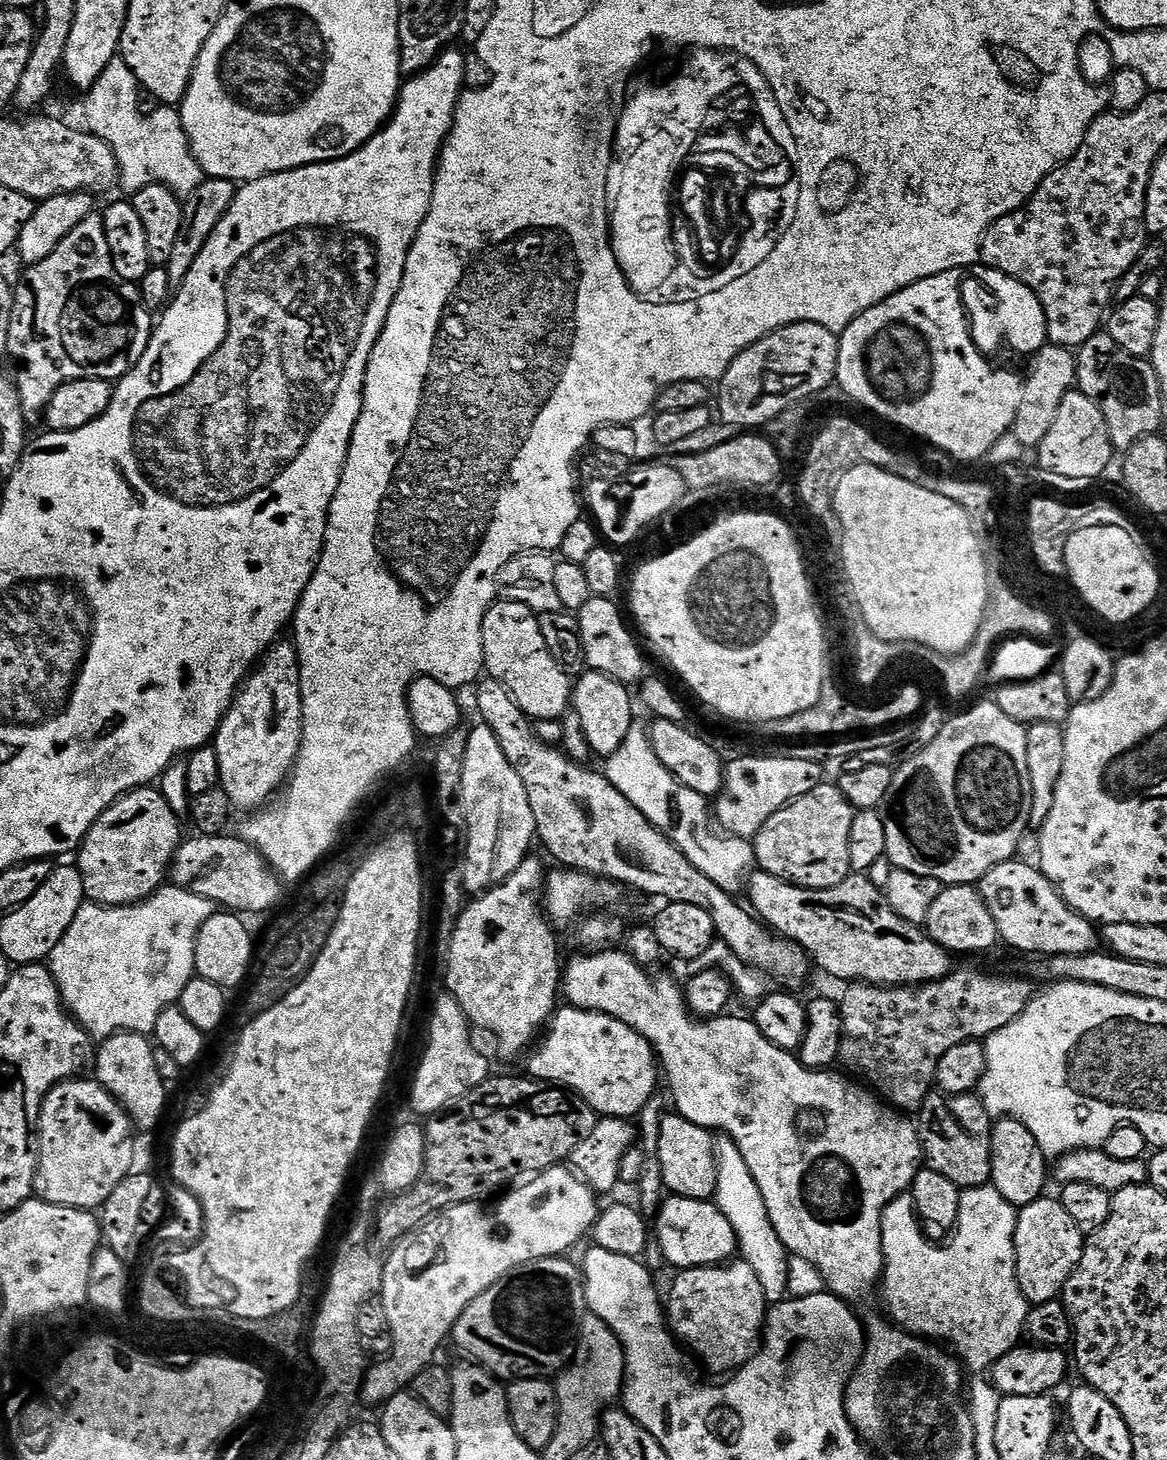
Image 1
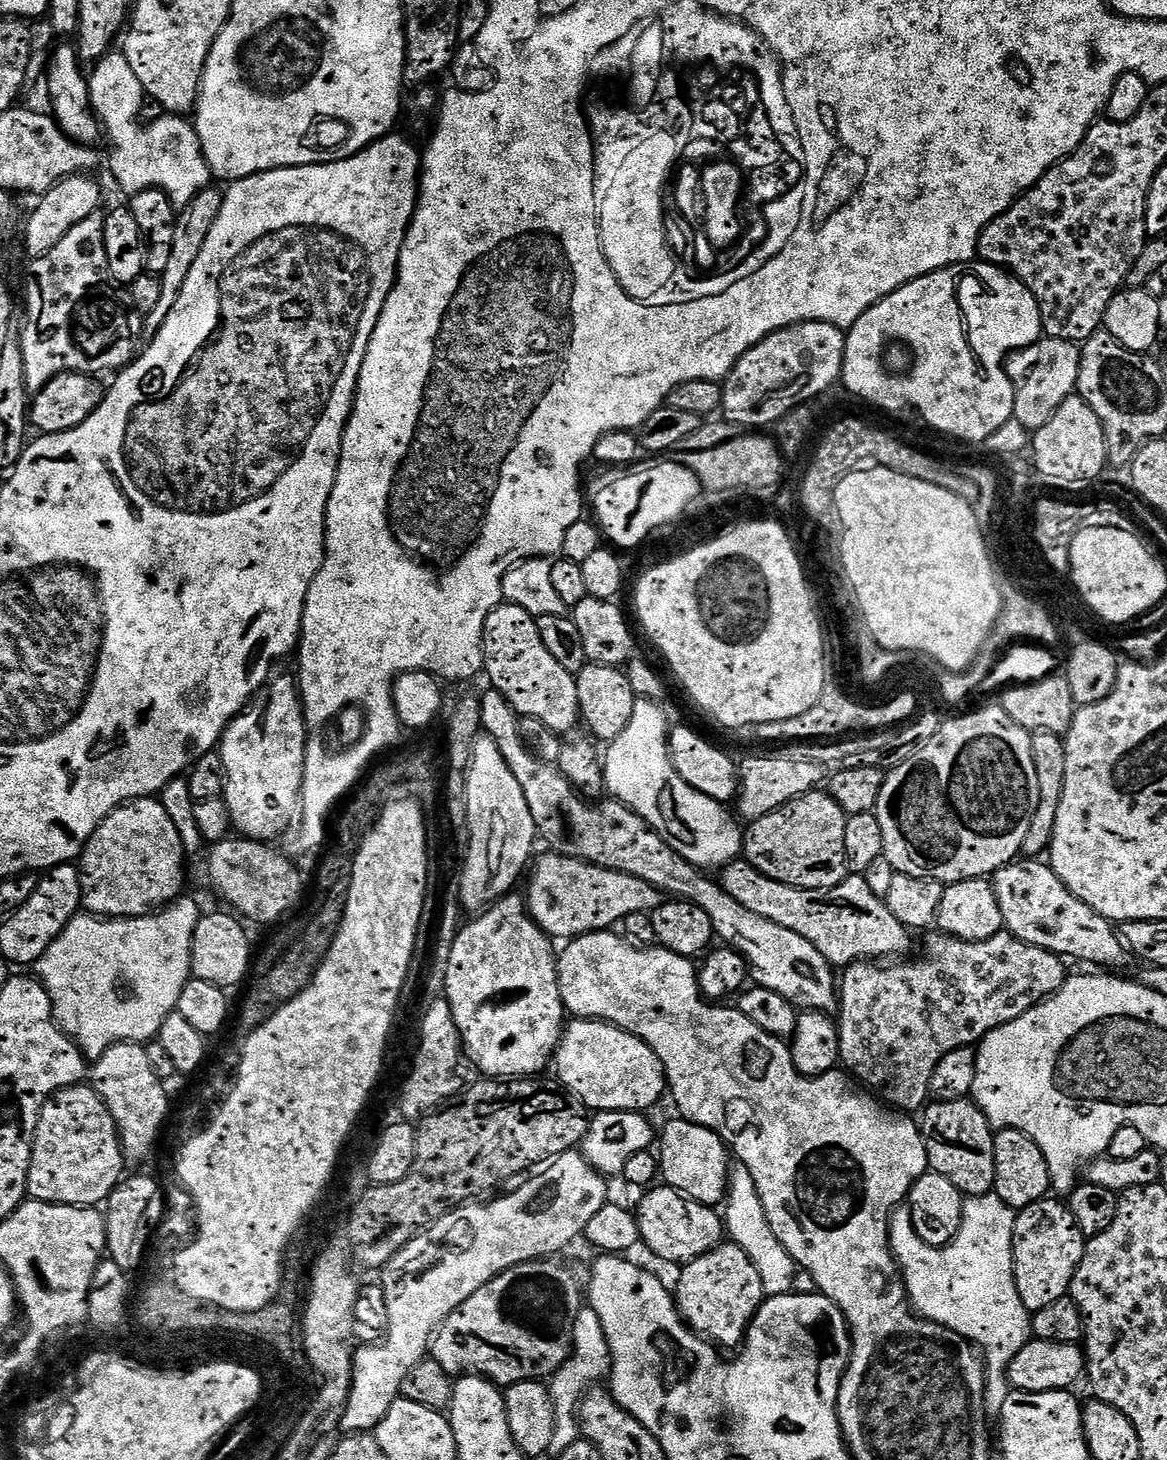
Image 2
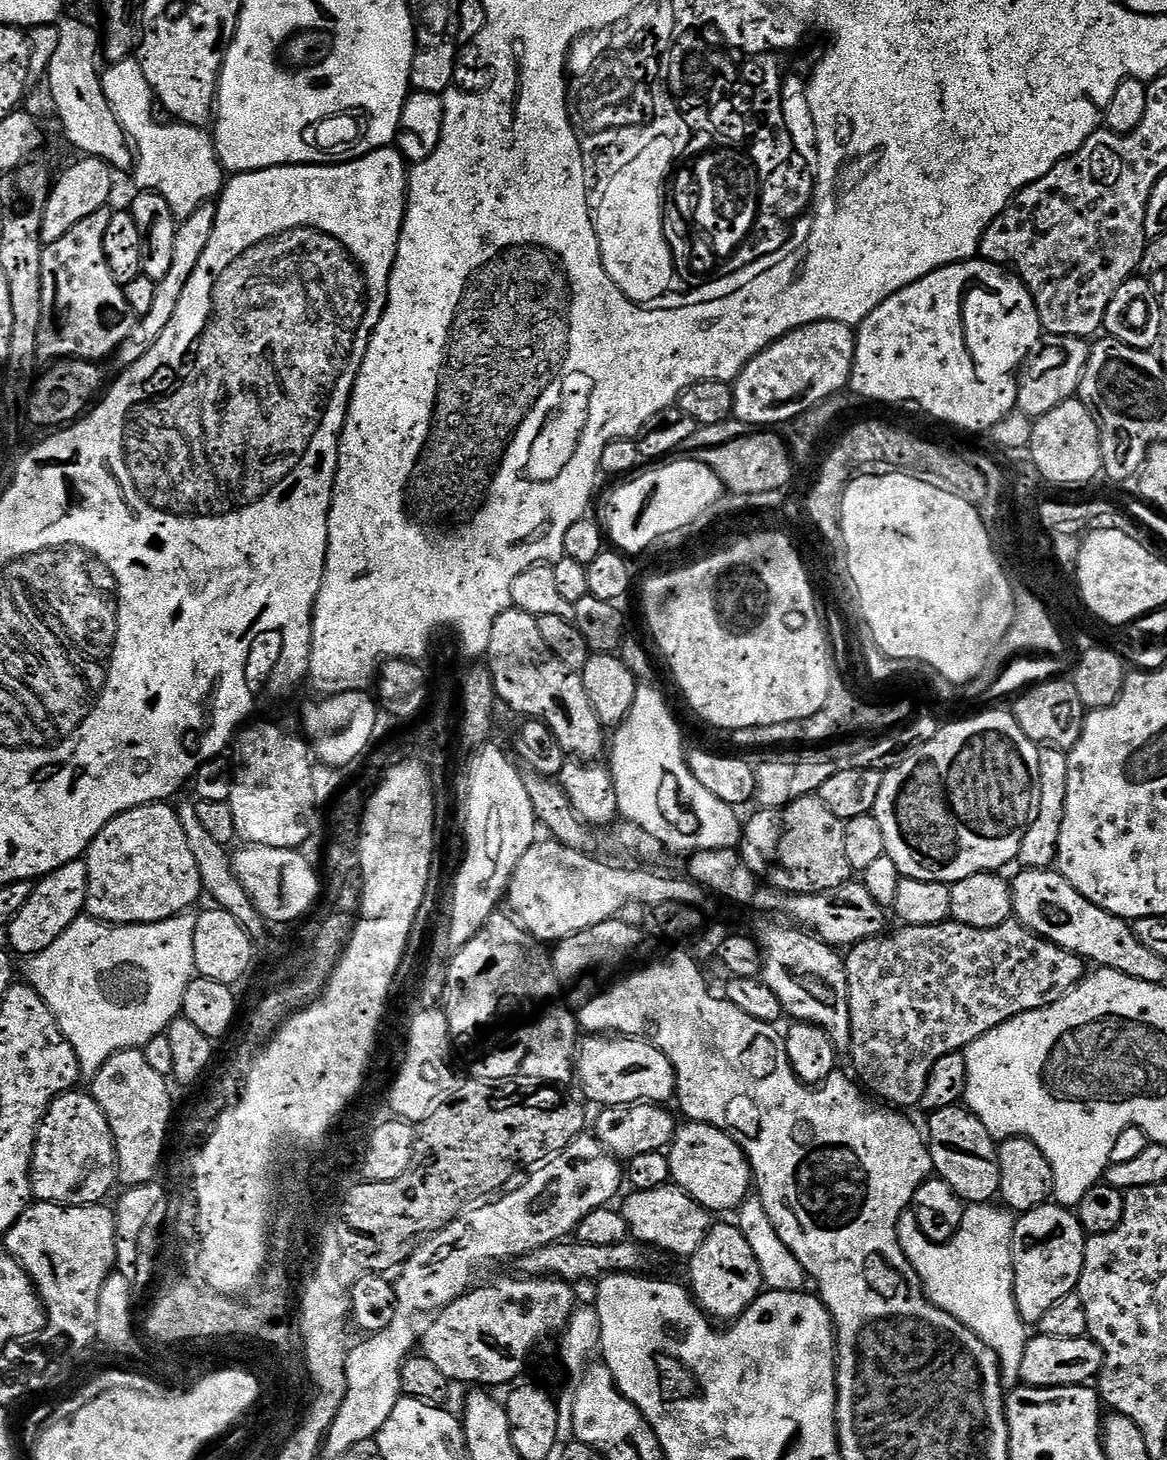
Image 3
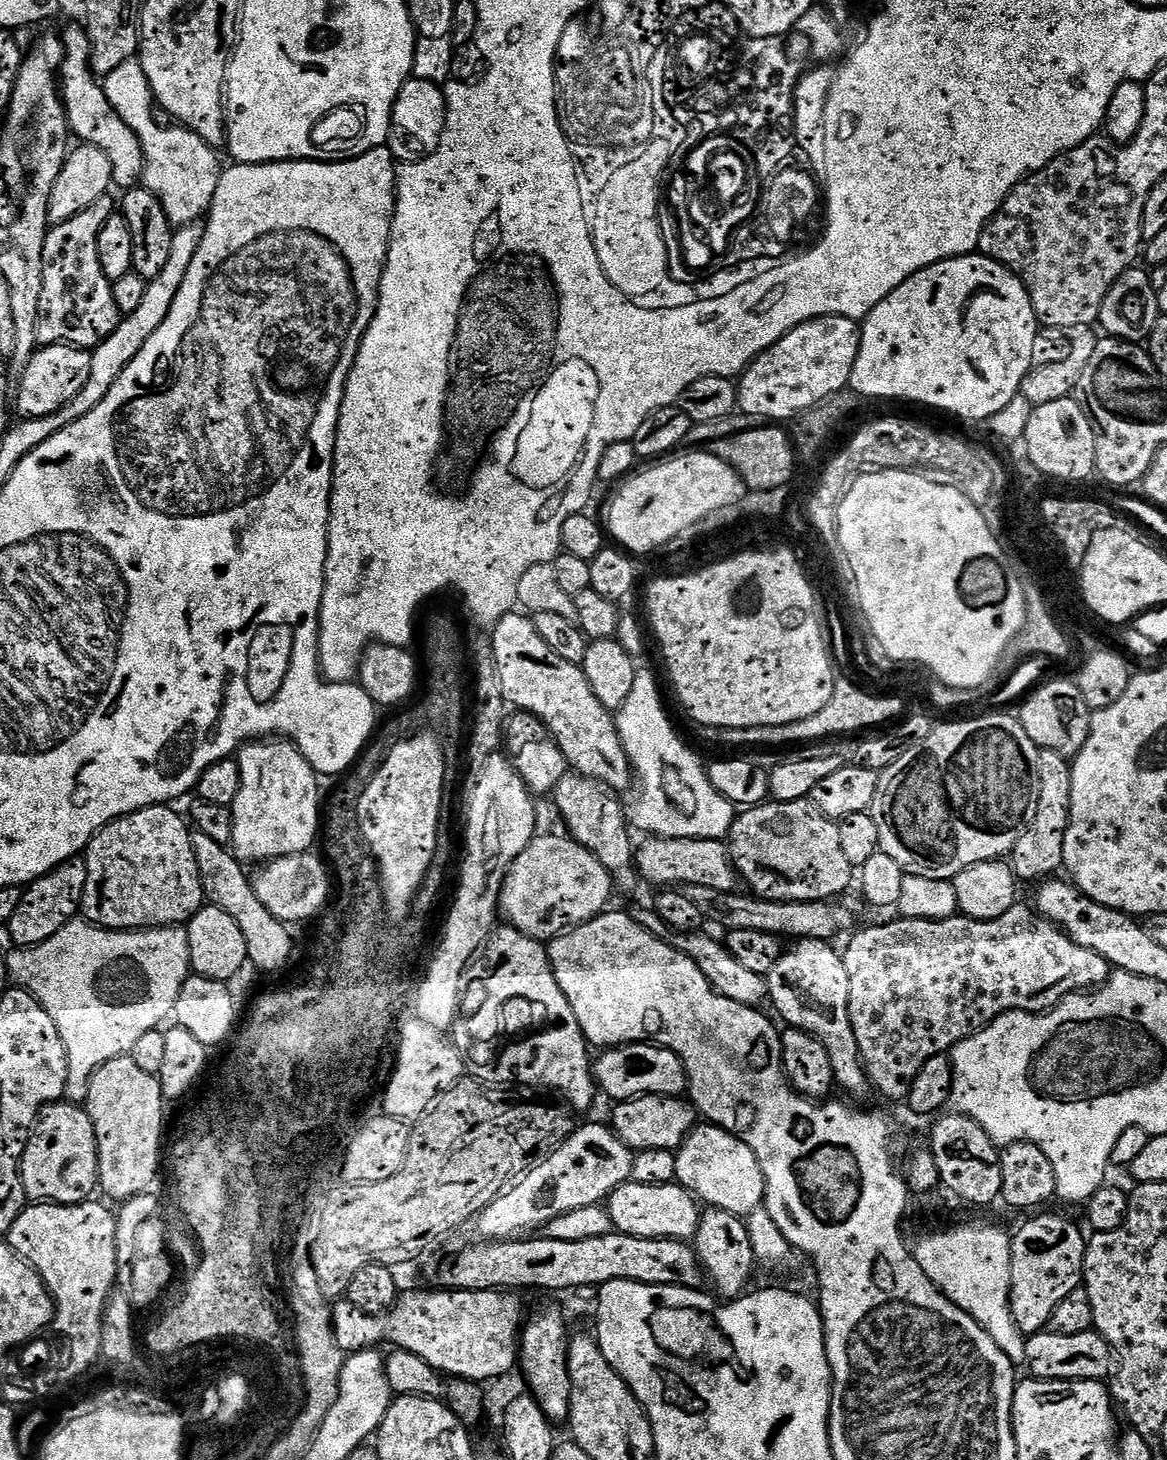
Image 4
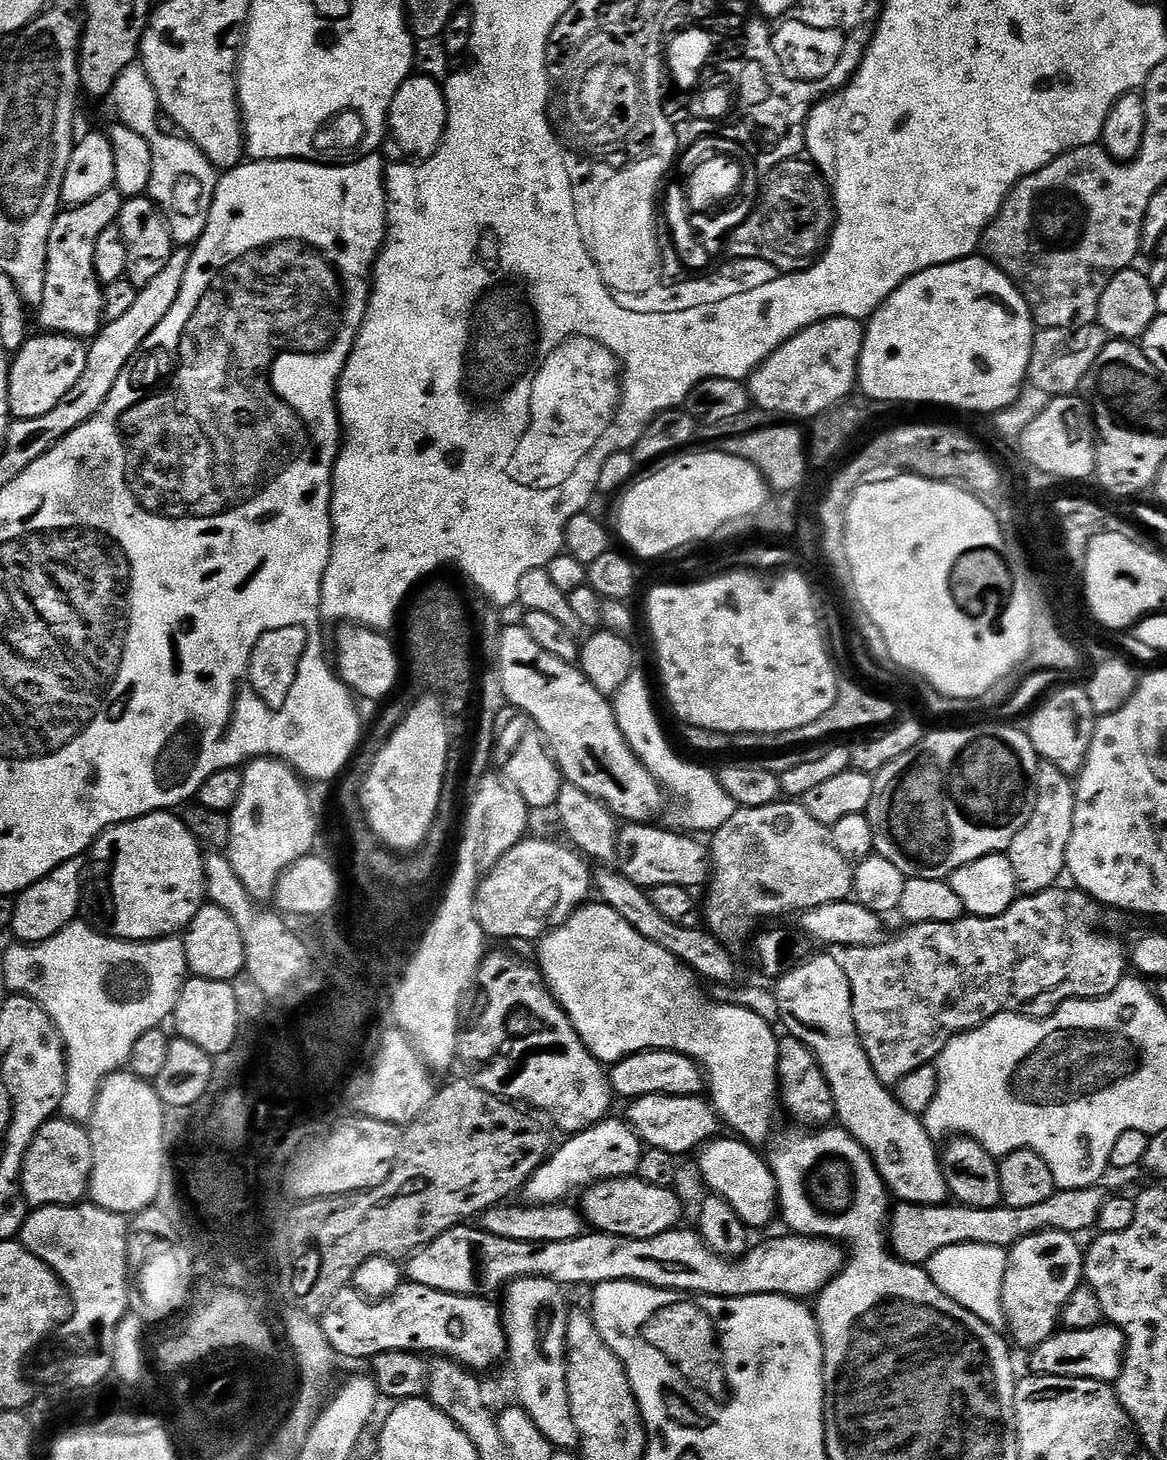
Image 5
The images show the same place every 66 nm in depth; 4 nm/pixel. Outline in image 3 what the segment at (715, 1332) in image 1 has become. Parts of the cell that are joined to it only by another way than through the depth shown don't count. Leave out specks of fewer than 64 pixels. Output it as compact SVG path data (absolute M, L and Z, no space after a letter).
M713 1223L708 1229L702 1246L687 1261L687 1287L692 1298L705 1316L716 1322L737 1320L755 1300L765 1291L762 1270L758 1266L758 1258L754 1258L754 1250L750 1250L750 1242L746 1242L746 1234L735 1223Z

